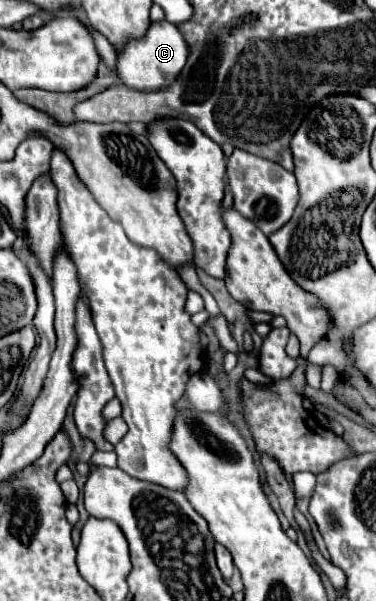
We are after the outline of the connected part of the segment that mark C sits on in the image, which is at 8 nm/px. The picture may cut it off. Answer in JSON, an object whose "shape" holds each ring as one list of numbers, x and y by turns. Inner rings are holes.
{"shape":[[152,22,144,42,128,42,124,54,118,54,118,76,136,92,160,92,180,76,188,60,188,44,180,30,170,22]]}

